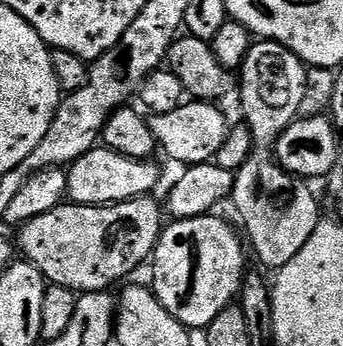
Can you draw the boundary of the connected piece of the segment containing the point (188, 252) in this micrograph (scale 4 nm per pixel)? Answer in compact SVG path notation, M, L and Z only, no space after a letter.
M211 214L168 222L155 246L155 296L168 313L188 329L206 329L225 308L240 298L245 274L249 270L243 243L224 219Z

